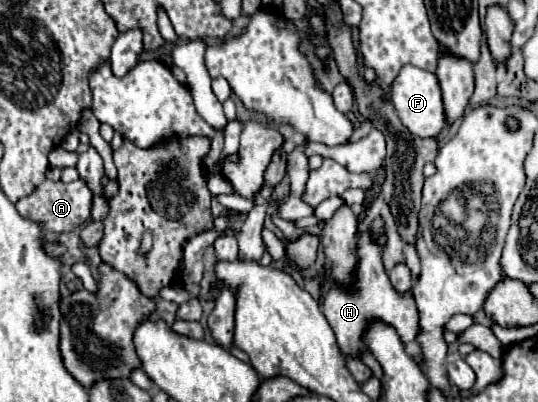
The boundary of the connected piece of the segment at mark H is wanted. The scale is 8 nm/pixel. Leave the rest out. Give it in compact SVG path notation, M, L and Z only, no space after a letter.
M364 230L360 244L358 244L358 268L356 268L356 282L352 292L340 290L340 288L332 288L330 294L326 296L324 304L322 304L322 312L328 320L328 324L332 326L336 338L338 338L338 346L346 356L354 356L354 352L358 348L364 348L362 344L362 334L366 330L366 326L370 324L370 320L378 318L382 322L388 322L390 326L394 326L402 338L402 342L410 342L416 336L418 330L418 314L416 314L416 304L412 302L410 294L396 294L396 290L392 290L392 284L388 280L388 274L384 272L384 264L382 264L382 250L380 246L376 246L376 242L372 242L368 230Z

